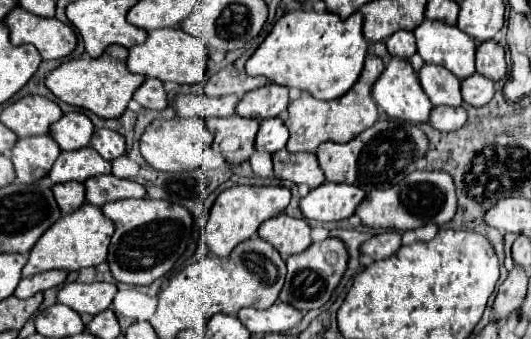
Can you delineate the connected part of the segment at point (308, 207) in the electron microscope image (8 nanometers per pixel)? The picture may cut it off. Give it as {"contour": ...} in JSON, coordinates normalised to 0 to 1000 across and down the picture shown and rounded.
{"contour":[[[610,537],[565,590],[565,619],[580,649],[637,655],[659,643],[682,590],[685,560],[674,549]]]}

